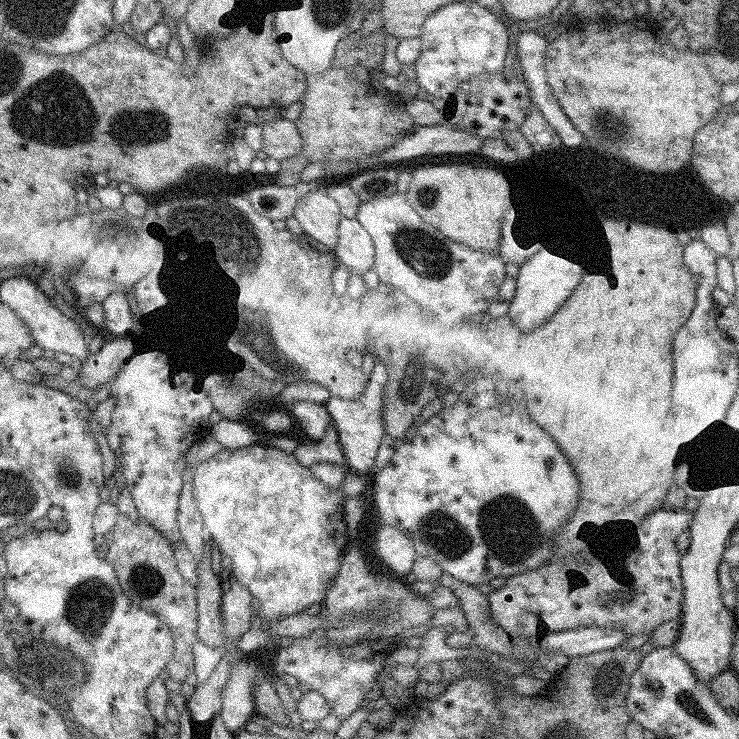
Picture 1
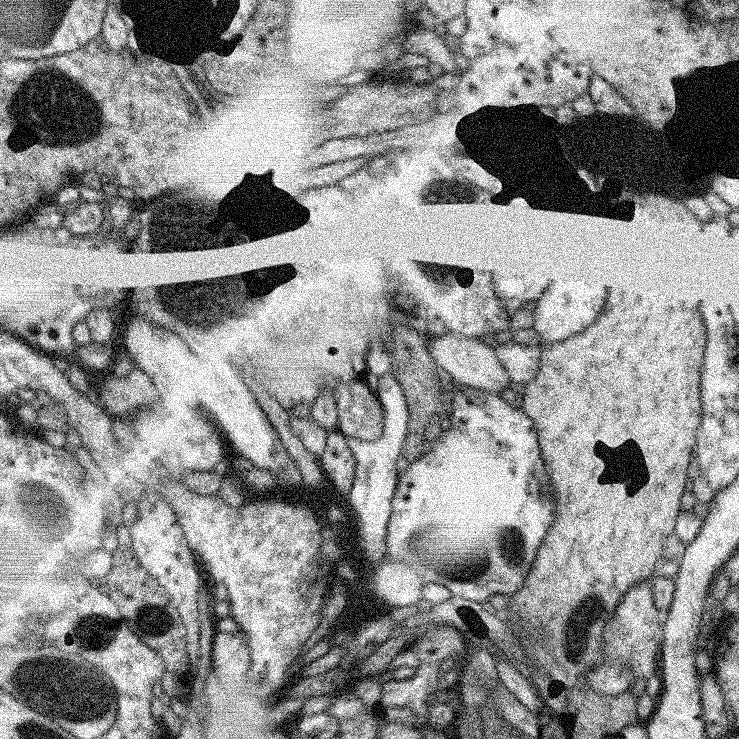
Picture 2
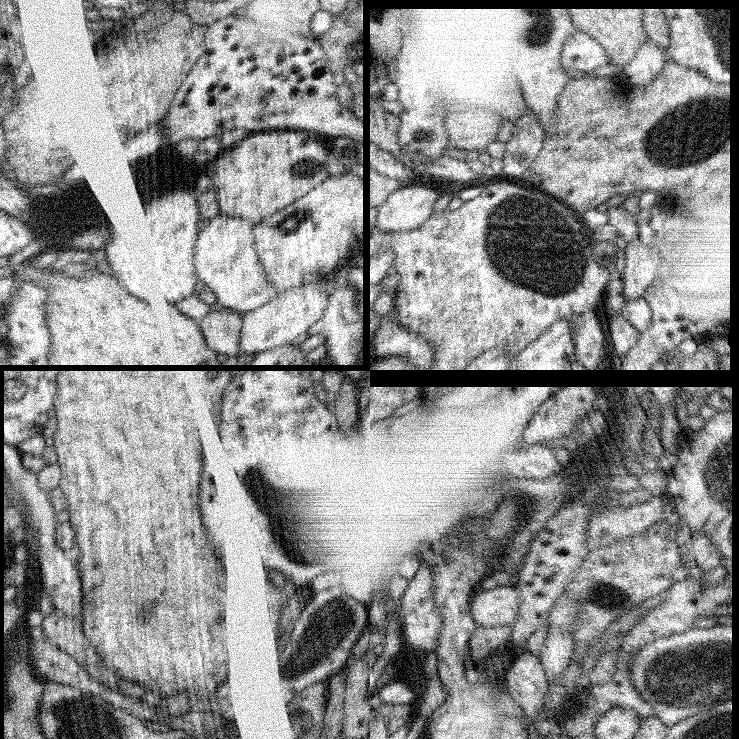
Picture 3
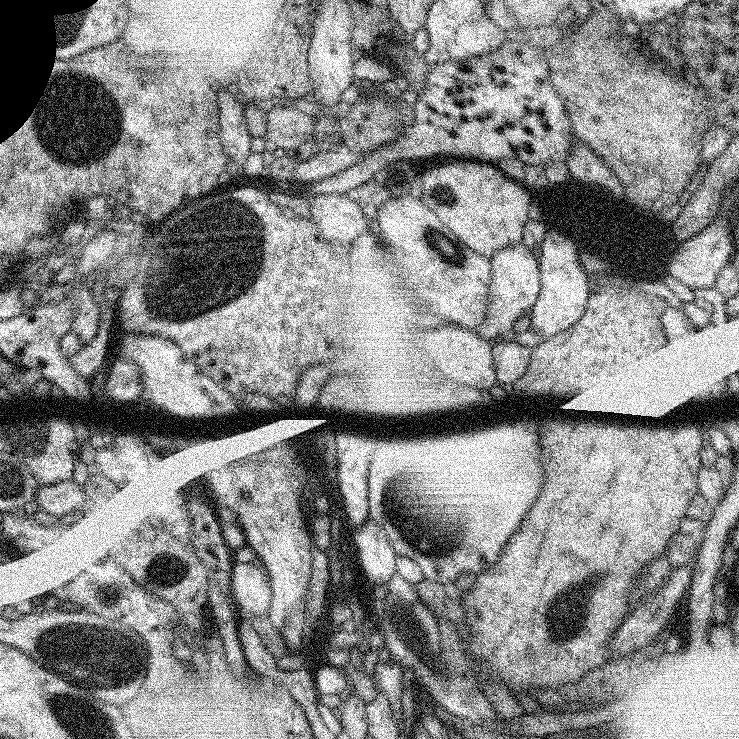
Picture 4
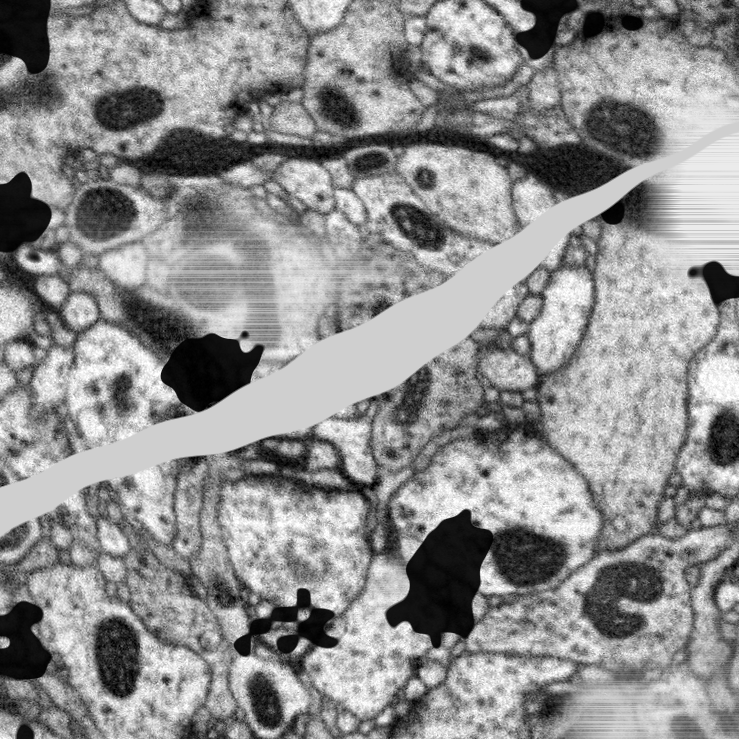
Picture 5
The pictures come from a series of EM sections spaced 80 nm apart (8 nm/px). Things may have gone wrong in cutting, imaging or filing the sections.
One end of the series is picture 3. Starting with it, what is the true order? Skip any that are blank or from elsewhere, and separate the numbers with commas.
3, 4, 2, 1, 5

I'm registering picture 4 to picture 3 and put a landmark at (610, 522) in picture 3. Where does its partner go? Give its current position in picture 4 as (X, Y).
(139, 468)

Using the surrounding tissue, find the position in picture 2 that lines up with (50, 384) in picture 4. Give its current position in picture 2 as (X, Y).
(74, 380)

